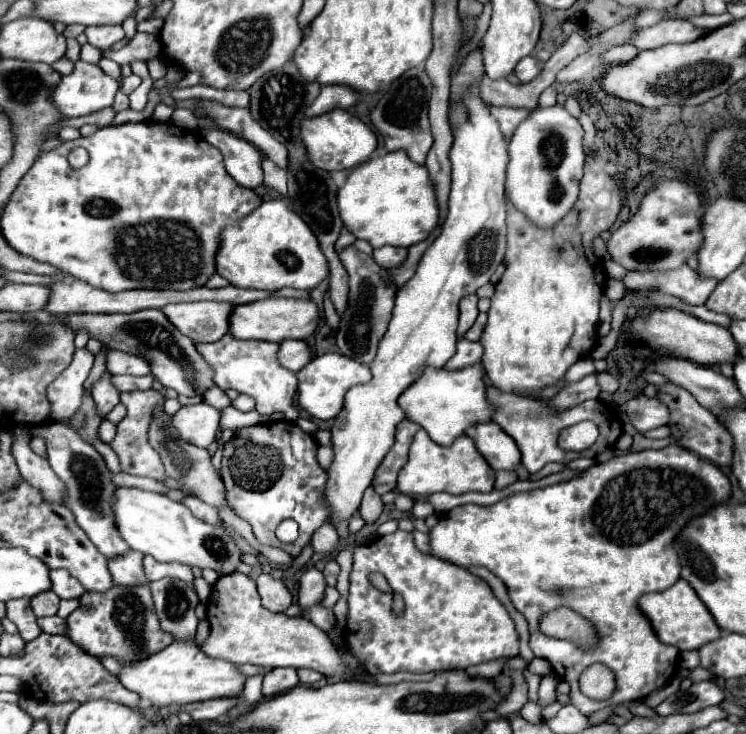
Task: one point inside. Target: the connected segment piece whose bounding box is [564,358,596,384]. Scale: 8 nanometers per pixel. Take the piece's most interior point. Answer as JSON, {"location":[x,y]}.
{"location":[582,368]}

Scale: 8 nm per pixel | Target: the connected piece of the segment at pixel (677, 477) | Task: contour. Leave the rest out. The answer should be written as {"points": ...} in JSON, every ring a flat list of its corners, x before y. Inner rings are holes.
{"points":[[670,444,660,450,642,450,618,456,604,464,594,464,572,480,530,492,518,492,492,506,458,506,440,516,440,522,428,532,430,552,432,556,458,566,484,566,506,584,510,602,528,622,534,656,546,658,552,664,554,672,570,684,572,704,582,714,590,716,610,704,642,700,674,678,680,650,666,646,656,638,650,622,638,610,638,598,648,592,666,590,678,580,680,564,672,546,674,536,688,520,710,510,718,502,728,500,728,496,730,480,718,466,708,464,678,444],[558,606,568,606,578,614,582,612,584,618,594,622,600,634,598,648,580,650,568,640,550,638,538,630,538,618],[594,662,608,666,616,674,616,690,606,702,590,700,588,696,582,696,578,688,582,670]]}

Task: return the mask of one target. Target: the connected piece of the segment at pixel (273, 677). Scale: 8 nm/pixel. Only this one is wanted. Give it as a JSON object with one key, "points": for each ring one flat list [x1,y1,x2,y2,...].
{"points":[[274,668,270,674,264,676,264,698,278,696,286,692,288,688,294,688,298,684,298,674,294,668]]}

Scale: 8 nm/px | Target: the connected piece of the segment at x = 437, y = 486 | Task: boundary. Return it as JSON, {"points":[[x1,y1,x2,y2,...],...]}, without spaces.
{"points":[[420,430,414,436,414,442,408,452,408,462,398,472,398,490,404,494,464,494,464,492,490,492,494,490,494,470,488,462,478,454,474,442,468,436,458,436,452,446,440,446,430,440,430,436]]}

